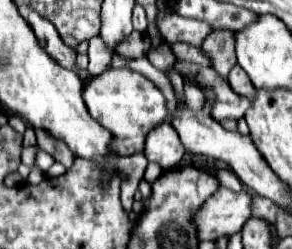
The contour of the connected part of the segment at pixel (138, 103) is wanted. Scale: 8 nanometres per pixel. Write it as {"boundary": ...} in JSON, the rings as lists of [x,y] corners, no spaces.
{"boundary":[[[128,67],[108,69],[92,77],[86,83],[82,97],[90,111],[90,117],[112,133],[112,147],[116,147],[116,153],[120,155],[142,151],[148,131],[162,123],[166,117],[166,99],[162,91],[148,77]]]}

